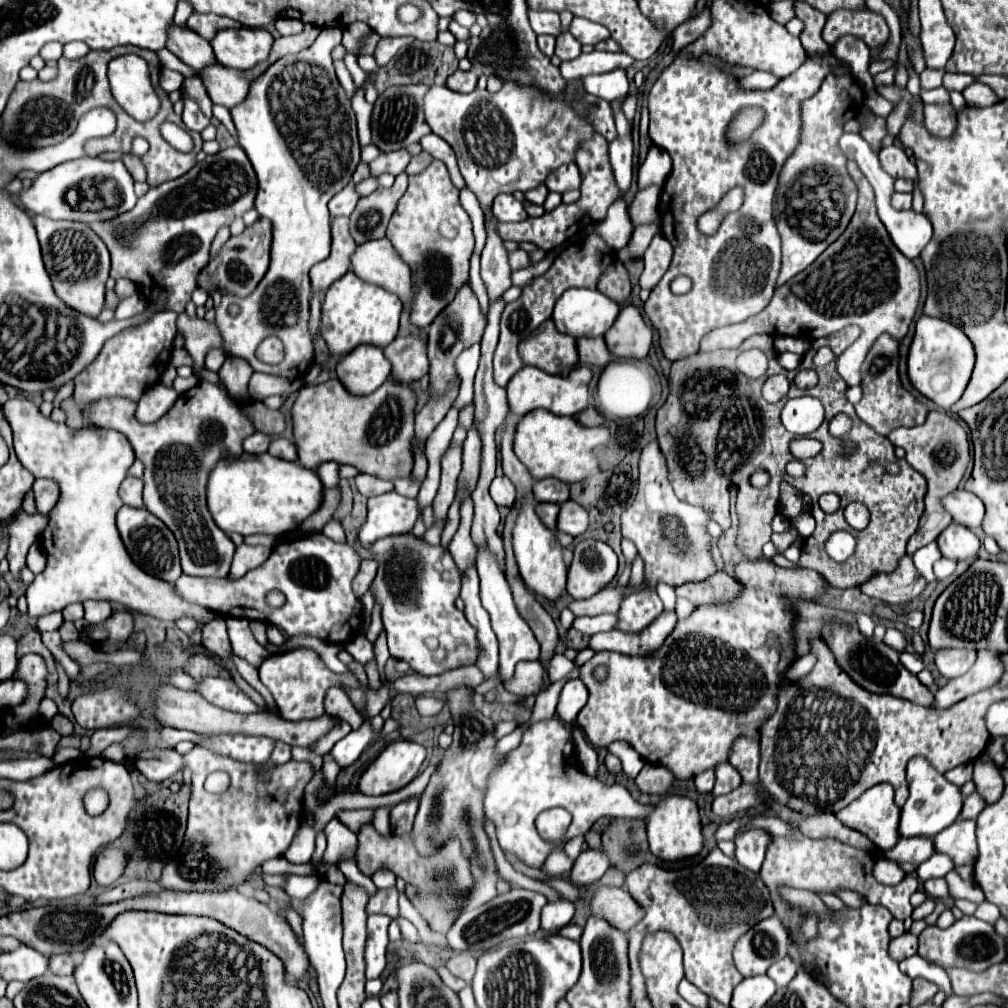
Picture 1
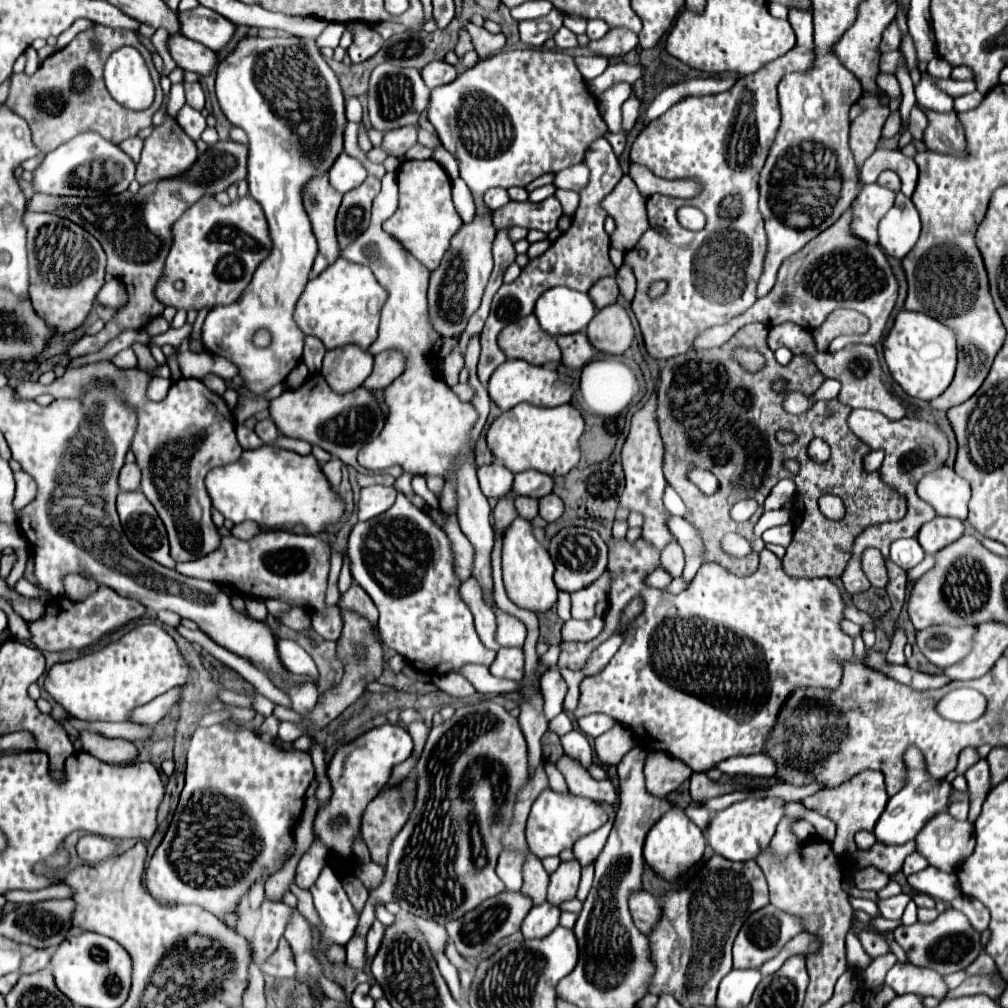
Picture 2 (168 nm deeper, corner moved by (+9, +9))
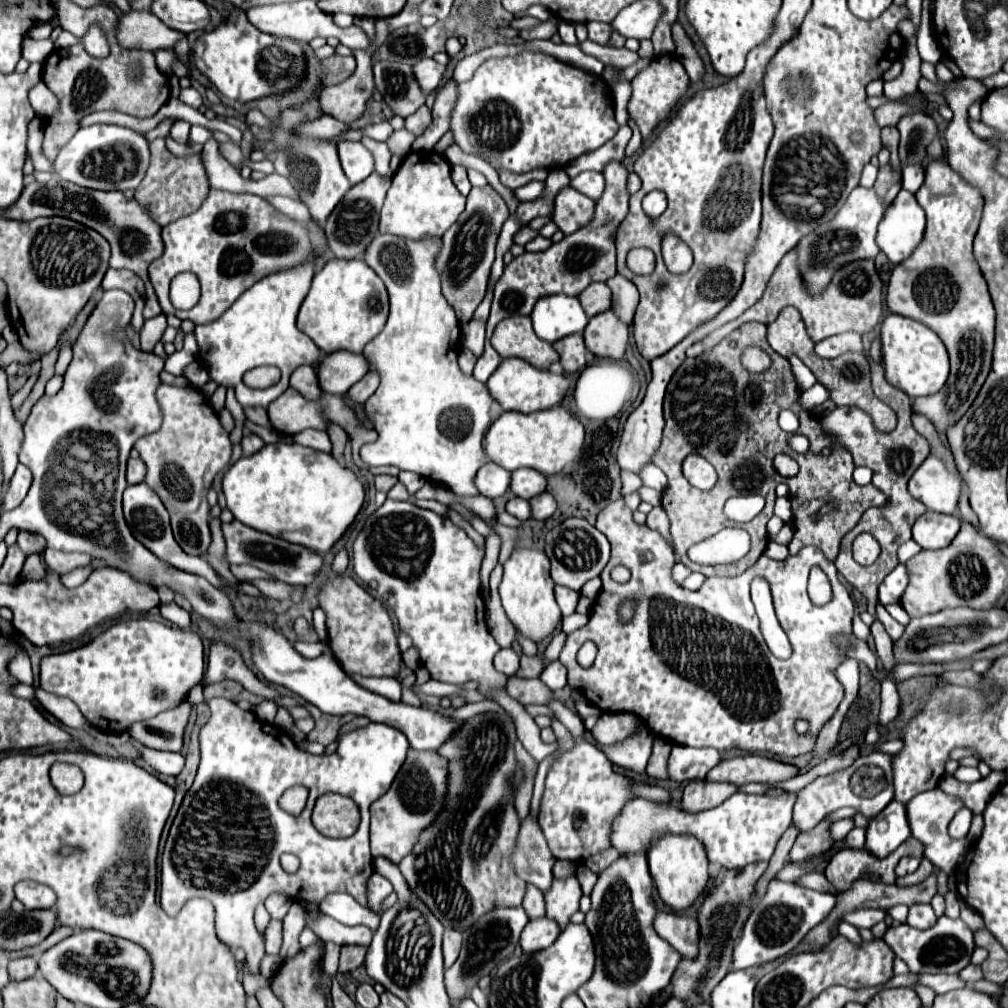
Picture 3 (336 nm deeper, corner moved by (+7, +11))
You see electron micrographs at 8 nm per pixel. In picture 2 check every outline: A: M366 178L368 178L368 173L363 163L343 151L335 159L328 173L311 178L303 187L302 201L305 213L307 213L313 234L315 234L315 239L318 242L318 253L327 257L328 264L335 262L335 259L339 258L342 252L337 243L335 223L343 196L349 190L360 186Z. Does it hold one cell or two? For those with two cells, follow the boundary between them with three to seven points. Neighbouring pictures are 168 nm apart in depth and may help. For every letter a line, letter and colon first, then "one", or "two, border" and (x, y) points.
A: two, border (328, 173), (330, 182), (343, 195)

